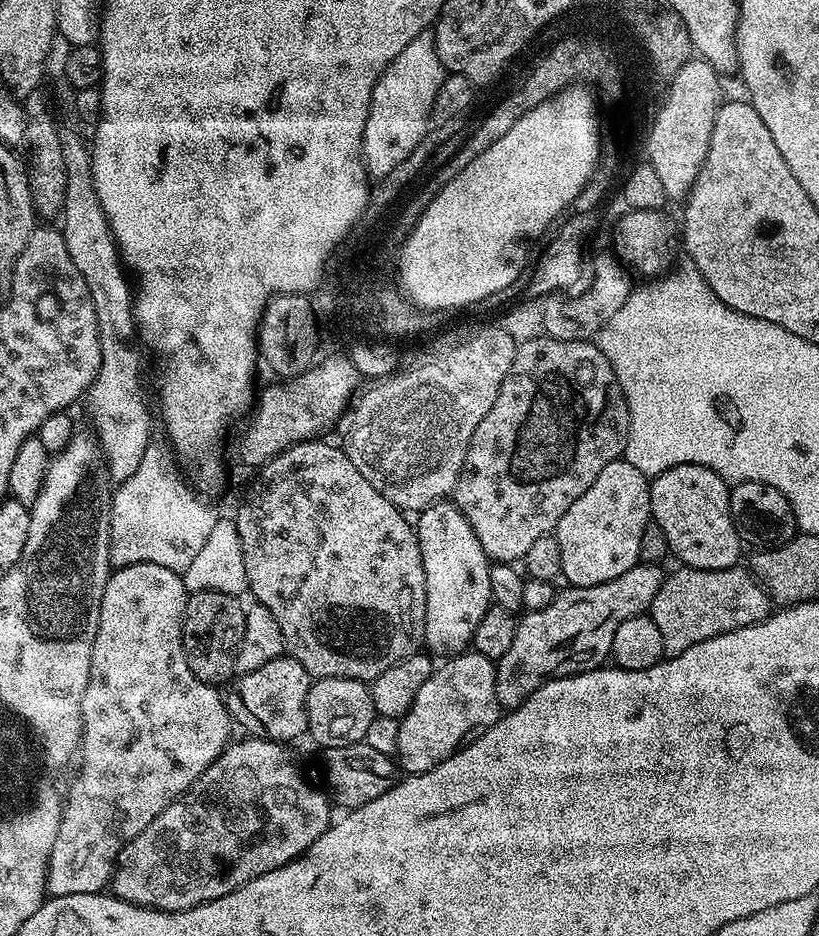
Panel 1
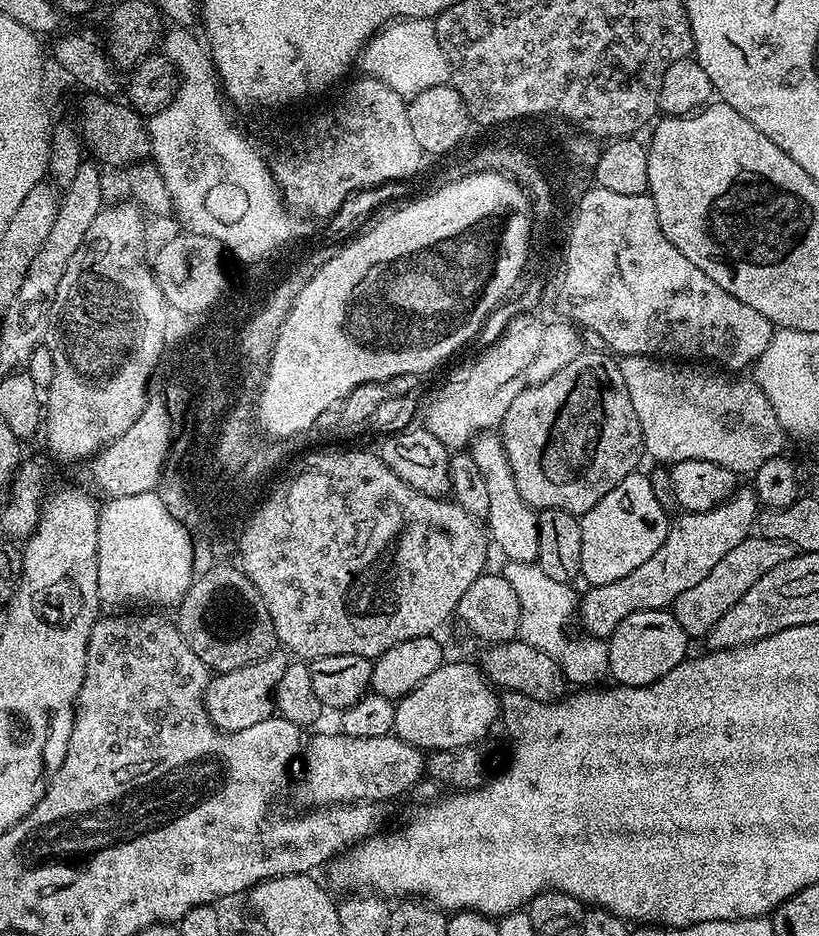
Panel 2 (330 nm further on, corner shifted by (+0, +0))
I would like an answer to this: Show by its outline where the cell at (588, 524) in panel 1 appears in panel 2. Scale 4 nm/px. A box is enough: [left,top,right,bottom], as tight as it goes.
[579,471,669,586]

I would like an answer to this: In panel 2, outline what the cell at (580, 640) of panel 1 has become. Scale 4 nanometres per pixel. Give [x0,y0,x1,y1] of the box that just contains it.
[578,486,758,638]

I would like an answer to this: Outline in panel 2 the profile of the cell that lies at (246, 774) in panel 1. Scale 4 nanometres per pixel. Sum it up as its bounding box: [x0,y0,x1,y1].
[295,731,426,806]

